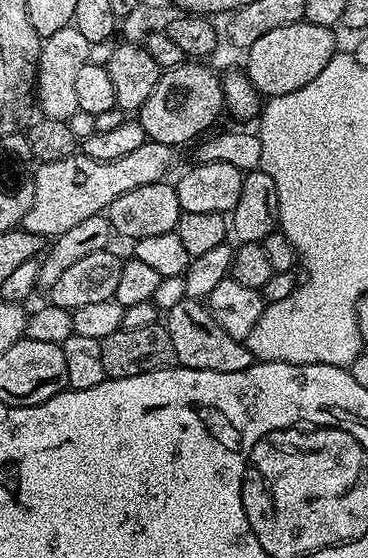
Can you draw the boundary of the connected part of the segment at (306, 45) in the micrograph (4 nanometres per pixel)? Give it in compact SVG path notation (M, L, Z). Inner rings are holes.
M304 20L295 24L283 24L283 28L266 32L247 48L246 54L249 55L245 58L243 69L257 93L262 96L278 98L287 92L295 92L303 88L303 84L311 84L311 80L315 80L315 76L319 76L333 55L338 53L339 46L333 33L330 27Z

